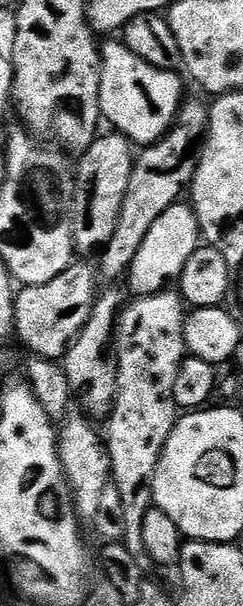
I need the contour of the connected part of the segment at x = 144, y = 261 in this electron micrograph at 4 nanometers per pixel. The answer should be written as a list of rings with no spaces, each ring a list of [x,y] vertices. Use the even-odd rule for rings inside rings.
[[[177,204],[166,208],[150,232],[146,232],[146,240],[142,240],[142,248],[138,248],[138,256],[134,256],[134,264],[126,275],[127,289],[133,290],[133,295],[156,294],[165,289],[171,280],[179,279],[180,273],[186,268],[186,260],[194,256],[194,252],[202,245],[202,235],[198,216],[192,211],[191,205]]]

